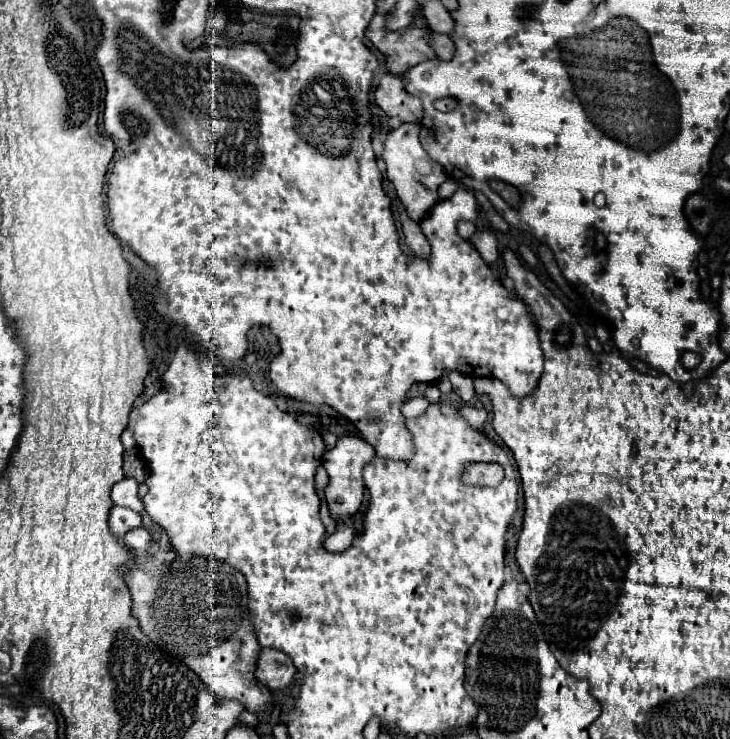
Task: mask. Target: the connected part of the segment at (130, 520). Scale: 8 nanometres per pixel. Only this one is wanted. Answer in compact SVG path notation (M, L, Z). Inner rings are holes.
M113 506L111 508L111 514L109 514L109 528L113 532L115 538L123 540L123 536L129 532L129 530L135 530L141 526L141 514L133 512L131 508L117 508Z

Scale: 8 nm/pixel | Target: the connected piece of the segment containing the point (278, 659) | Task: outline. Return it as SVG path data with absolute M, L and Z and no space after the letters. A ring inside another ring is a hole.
M273 648L259 650L255 678L261 684L269 686L271 690L283 690L285 686L293 684L295 672L297 668L293 666L293 662L289 662L287 654L281 654L279 650L273 650Z

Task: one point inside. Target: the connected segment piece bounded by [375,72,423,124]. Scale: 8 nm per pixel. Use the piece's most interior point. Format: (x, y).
(389, 95)

